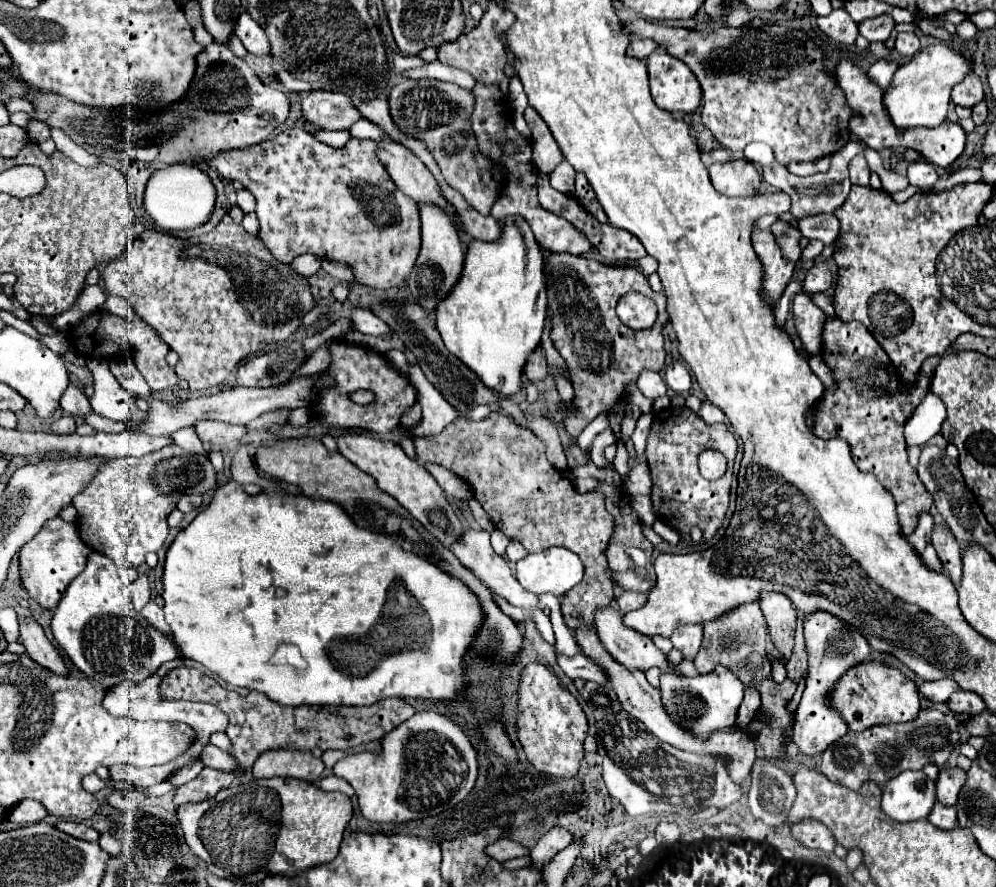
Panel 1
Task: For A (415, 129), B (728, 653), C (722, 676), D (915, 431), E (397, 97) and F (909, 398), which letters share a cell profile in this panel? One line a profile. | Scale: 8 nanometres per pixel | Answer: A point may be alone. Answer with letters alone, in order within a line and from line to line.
A E
B
C
D
F

